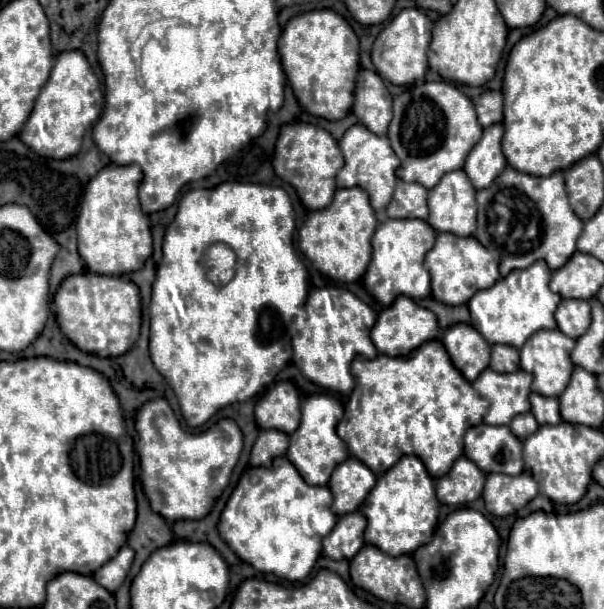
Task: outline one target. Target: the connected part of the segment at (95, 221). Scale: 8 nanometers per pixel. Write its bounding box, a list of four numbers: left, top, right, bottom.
[77,165,153,275]

